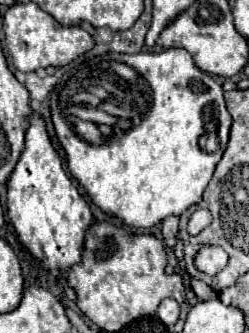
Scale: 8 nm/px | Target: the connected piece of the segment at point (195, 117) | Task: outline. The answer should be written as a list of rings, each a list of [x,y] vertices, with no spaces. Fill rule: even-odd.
[[[168,48],[156,54],[108,52],[72,64],[70,70],[62,74],[50,92],[50,112],[58,142],[66,152],[68,170],[88,192],[90,200],[104,214],[120,218],[126,226],[152,228],[168,216],[180,216],[202,200],[202,192],[226,150],[232,124],[222,94],[224,90],[218,80],[198,70],[192,56],[182,48]],[[84,122],[96,124],[102,132],[102,142],[90,140],[90,134],[84,132]],[[212,132],[218,136],[220,148],[216,152],[206,152],[200,140]]]

